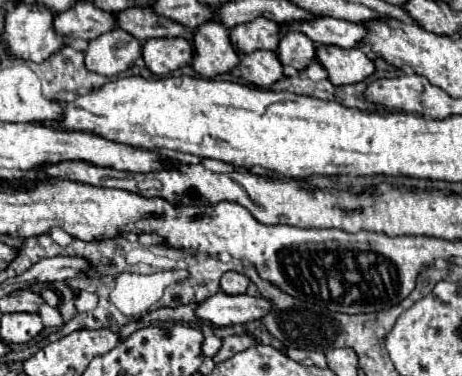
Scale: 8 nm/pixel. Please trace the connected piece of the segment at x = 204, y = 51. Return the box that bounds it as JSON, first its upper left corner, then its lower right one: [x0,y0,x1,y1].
[193,22,239,78]

